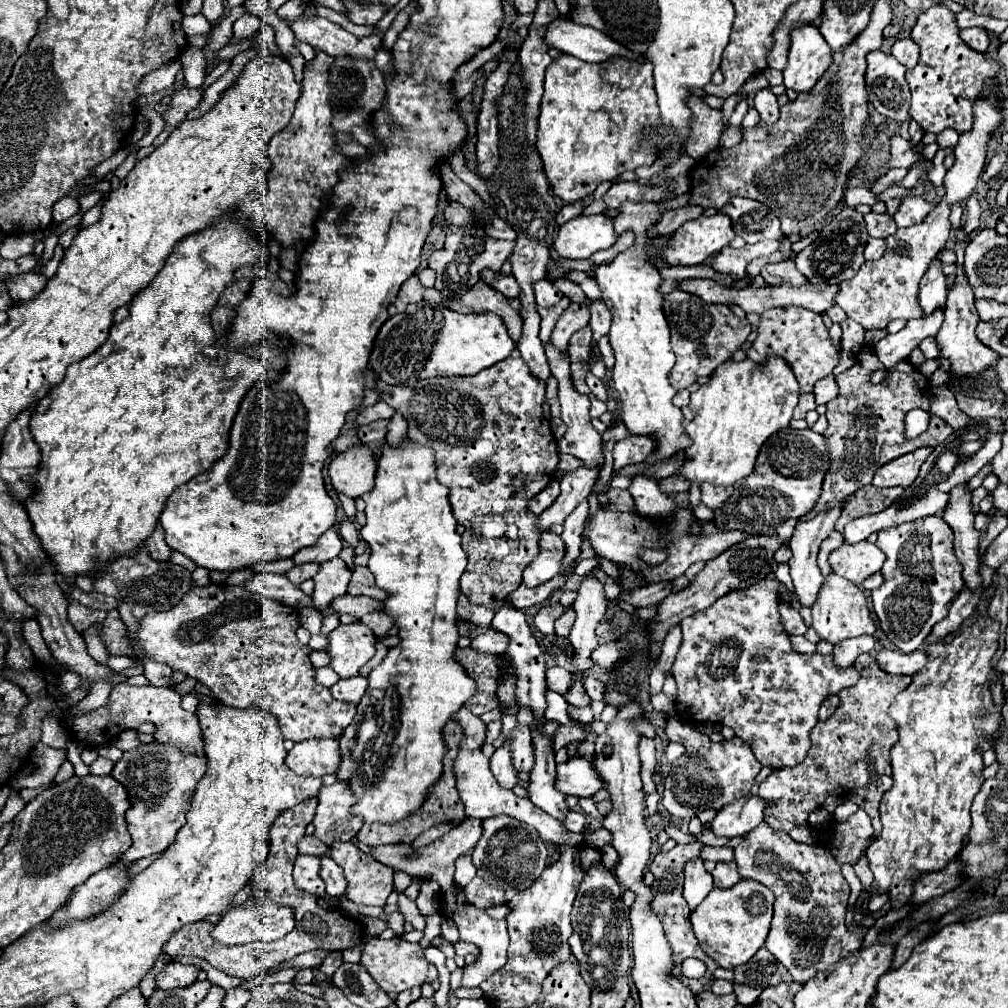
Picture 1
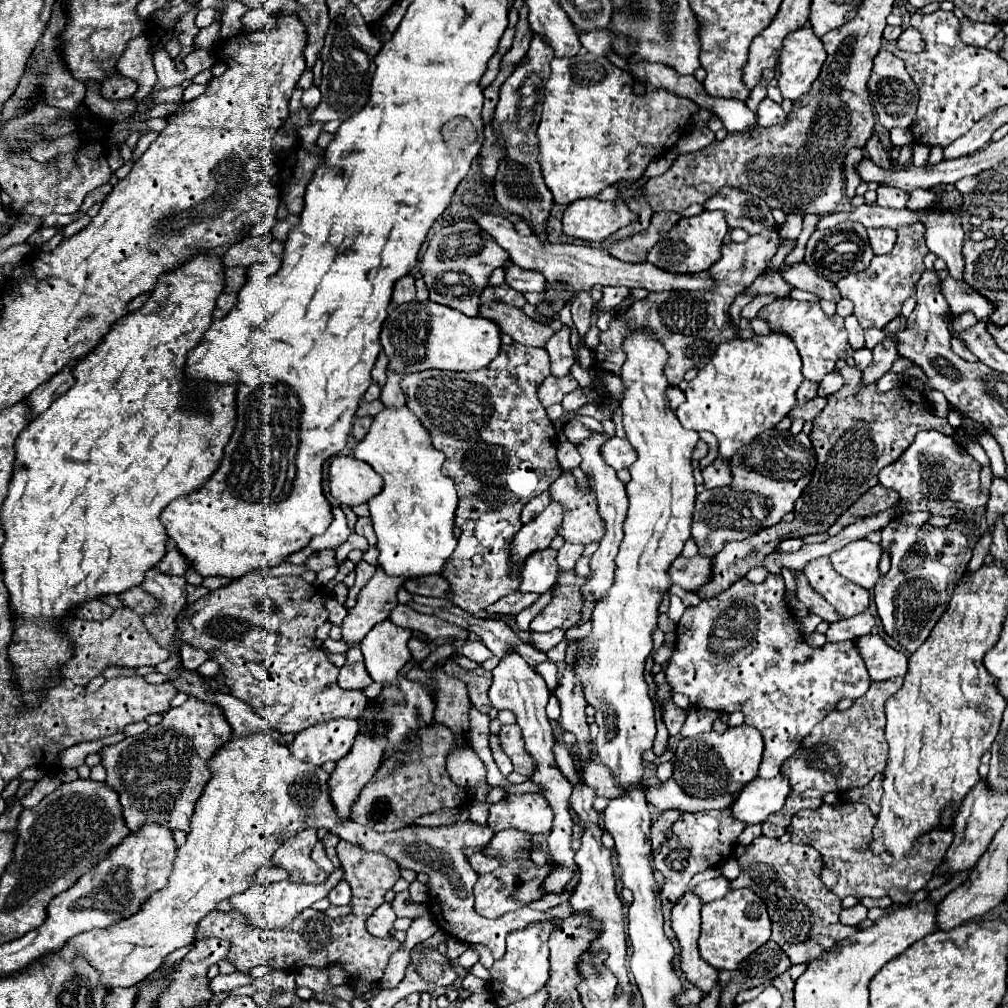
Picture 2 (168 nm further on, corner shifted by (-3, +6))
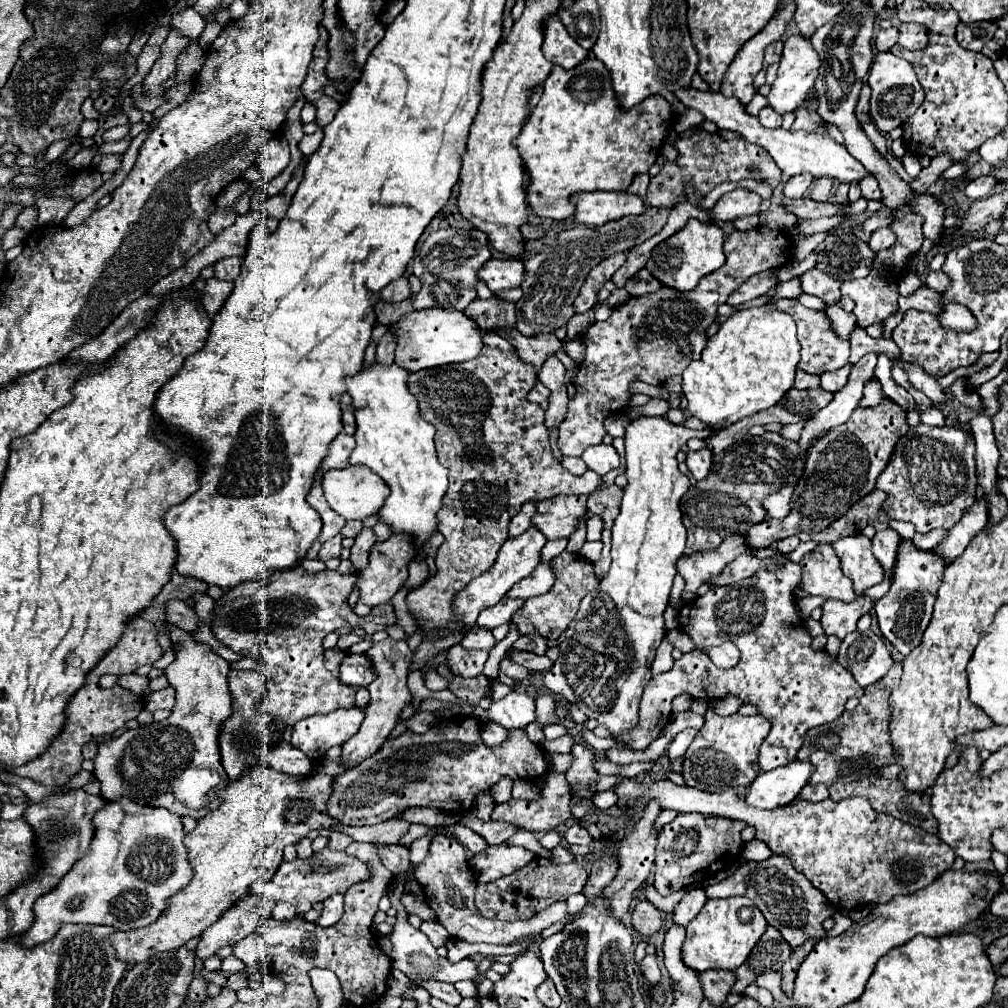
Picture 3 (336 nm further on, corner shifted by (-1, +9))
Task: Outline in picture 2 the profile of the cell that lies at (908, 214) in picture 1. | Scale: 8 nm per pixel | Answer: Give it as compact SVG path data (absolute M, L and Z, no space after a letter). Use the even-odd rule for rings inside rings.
M881 185L881 187L877 189L877 205L881 205L881 207L905 209L907 201L909 201L909 193L905 193L903 189L885 187L885 185Z

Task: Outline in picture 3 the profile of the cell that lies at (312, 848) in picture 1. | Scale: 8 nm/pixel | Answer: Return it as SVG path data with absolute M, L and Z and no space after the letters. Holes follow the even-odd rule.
M331 832L329 848L331 848L331 850L345 850L351 842L353 842L353 838L351 838L351 836L341 834L341 832Z

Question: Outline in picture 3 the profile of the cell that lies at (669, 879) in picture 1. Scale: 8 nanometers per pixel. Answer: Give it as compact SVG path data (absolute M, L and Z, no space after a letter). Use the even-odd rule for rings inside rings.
M679 814L673 822L663 826L657 844L657 860L655 860L655 890L661 896L669 896L681 888L691 884L699 884L719 870L729 868L737 862L737 852L741 854L743 840L741 830L747 824L721 816L707 814Z

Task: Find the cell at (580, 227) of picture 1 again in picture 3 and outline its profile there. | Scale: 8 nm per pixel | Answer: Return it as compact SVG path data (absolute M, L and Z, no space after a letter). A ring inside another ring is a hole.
M619 190L579 192L571 196L571 202L575 204L575 220L585 226L603 226L611 220L645 212L645 204L639 196L631 196Z

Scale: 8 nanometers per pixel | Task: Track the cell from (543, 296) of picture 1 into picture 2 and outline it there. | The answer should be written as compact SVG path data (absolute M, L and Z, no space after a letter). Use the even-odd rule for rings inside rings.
M507 263L505 283L507 283L509 287L513 287L515 291L521 291L521 293L527 293L527 291L543 293L543 291L545 291L545 285L547 285L547 279L545 279L541 273L537 273L537 271L523 269L523 267L519 267L519 265Z

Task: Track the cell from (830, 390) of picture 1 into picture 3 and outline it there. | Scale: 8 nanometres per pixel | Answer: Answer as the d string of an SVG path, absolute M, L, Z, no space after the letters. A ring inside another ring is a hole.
M851 364L835 370L835 372L825 372L821 374L821 388L827 390L827 392L837 392L841 390L845 384L847 384L847 378L849 378L849 370L851 370Z

